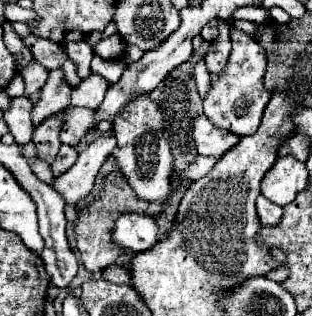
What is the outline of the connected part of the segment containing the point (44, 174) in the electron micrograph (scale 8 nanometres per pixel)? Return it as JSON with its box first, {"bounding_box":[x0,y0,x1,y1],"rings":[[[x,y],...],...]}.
{"bounding_box":[22,143,54,185],"rings":[[[32,143],[22,145],[22,149],[24,149],[24,153],[22,153],[22,155],[28,159],[28,165],[30,165],[30,169],[36,173],[36,177],[38,177],[40,181],[44,181],[44,183],[52,185],[54,175],[52,175],[52,171],[50,171],[50,165],[46,165],[42,159],[38,159],[38,157],[36,157]]]}

